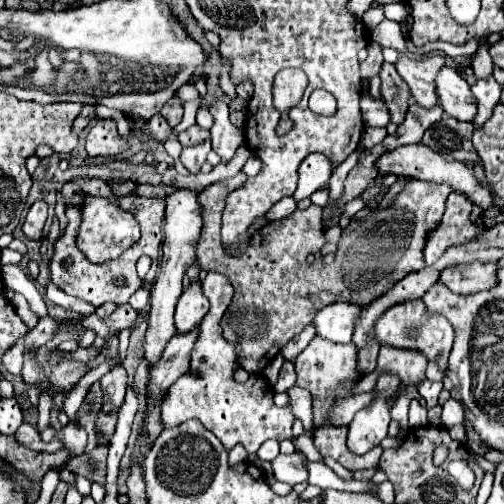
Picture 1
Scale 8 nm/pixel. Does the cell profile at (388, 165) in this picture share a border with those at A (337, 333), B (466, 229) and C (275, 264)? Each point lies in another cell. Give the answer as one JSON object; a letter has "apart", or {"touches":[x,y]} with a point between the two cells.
{"A":"apart","B":{"touches":[463,195]},"C":{"touches":[434,182]}}

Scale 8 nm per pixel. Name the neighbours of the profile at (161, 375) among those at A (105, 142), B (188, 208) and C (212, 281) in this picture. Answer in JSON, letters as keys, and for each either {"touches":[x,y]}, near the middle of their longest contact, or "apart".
{"A":"apart","B":{"touches":[163,351]},"C":{"touches":[188,363]}}

